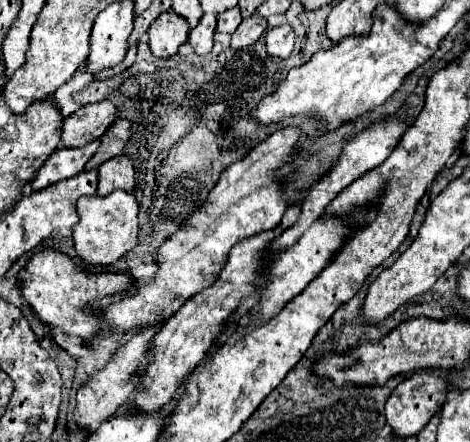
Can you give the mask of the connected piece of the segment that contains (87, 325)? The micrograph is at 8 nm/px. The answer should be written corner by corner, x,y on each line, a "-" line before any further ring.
45,249
35,253
19,273
21,297
29,307
49,325
61,327
67,335
77,335
81,339
93,337
93,315
83,309
93,299
103,299
107,295
123,293
131,287
131,277
125,273
91,273
81,269
71,257
57,249

